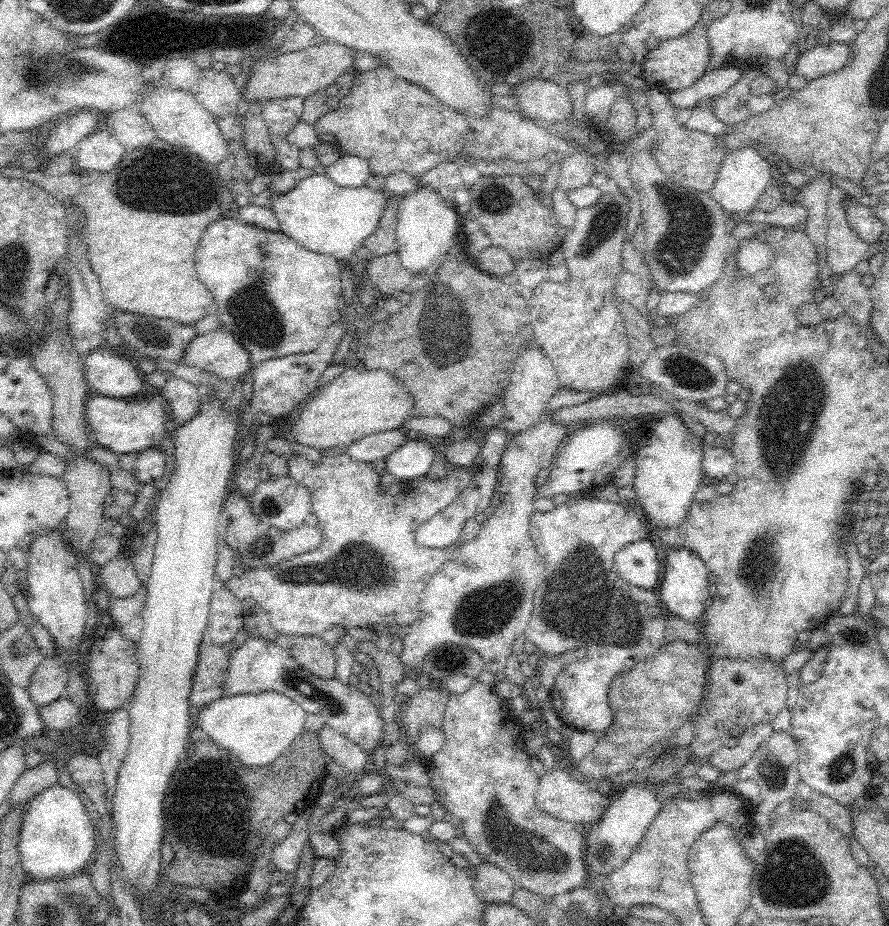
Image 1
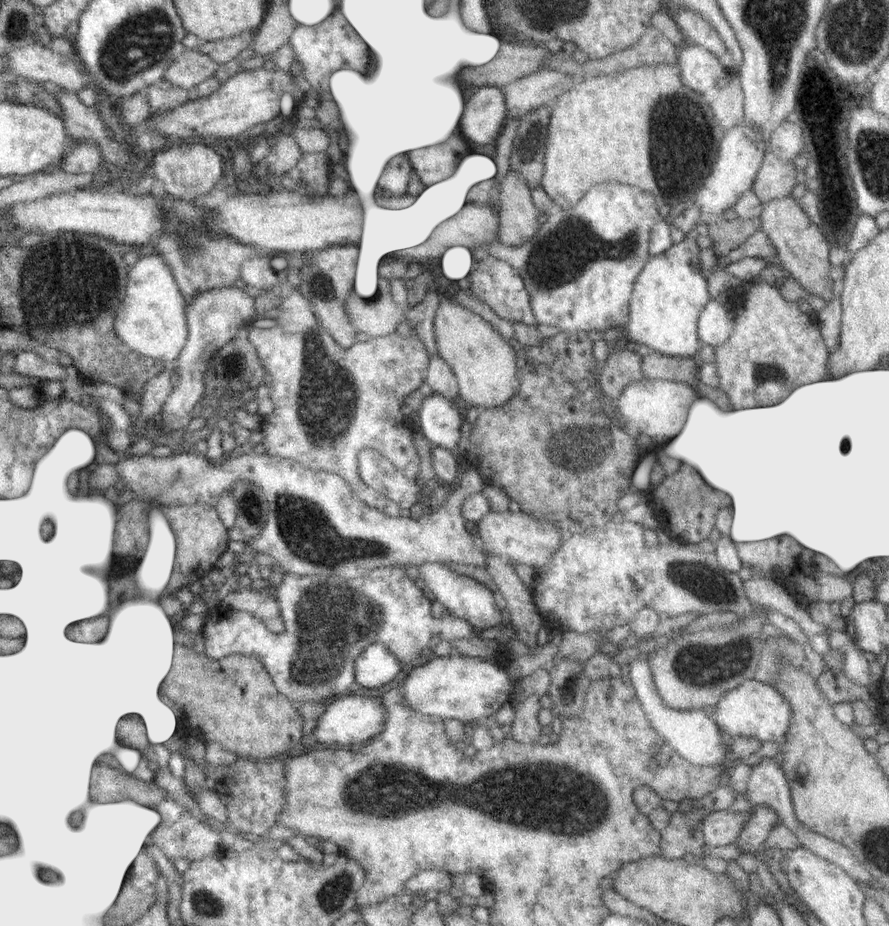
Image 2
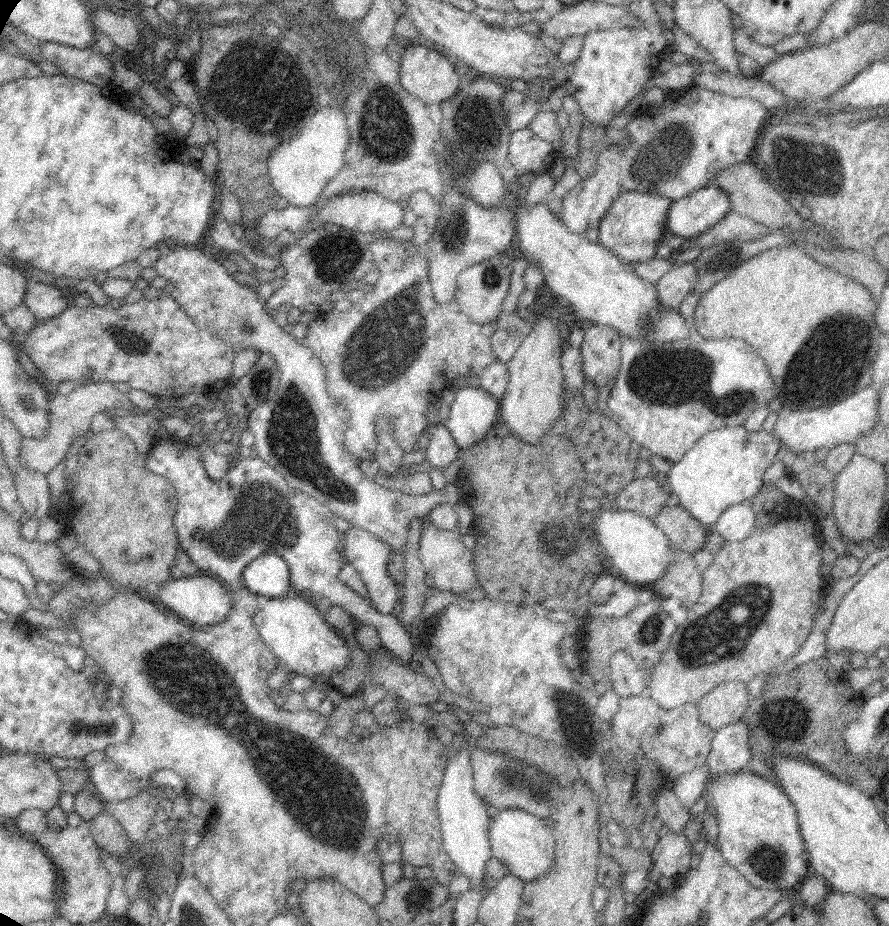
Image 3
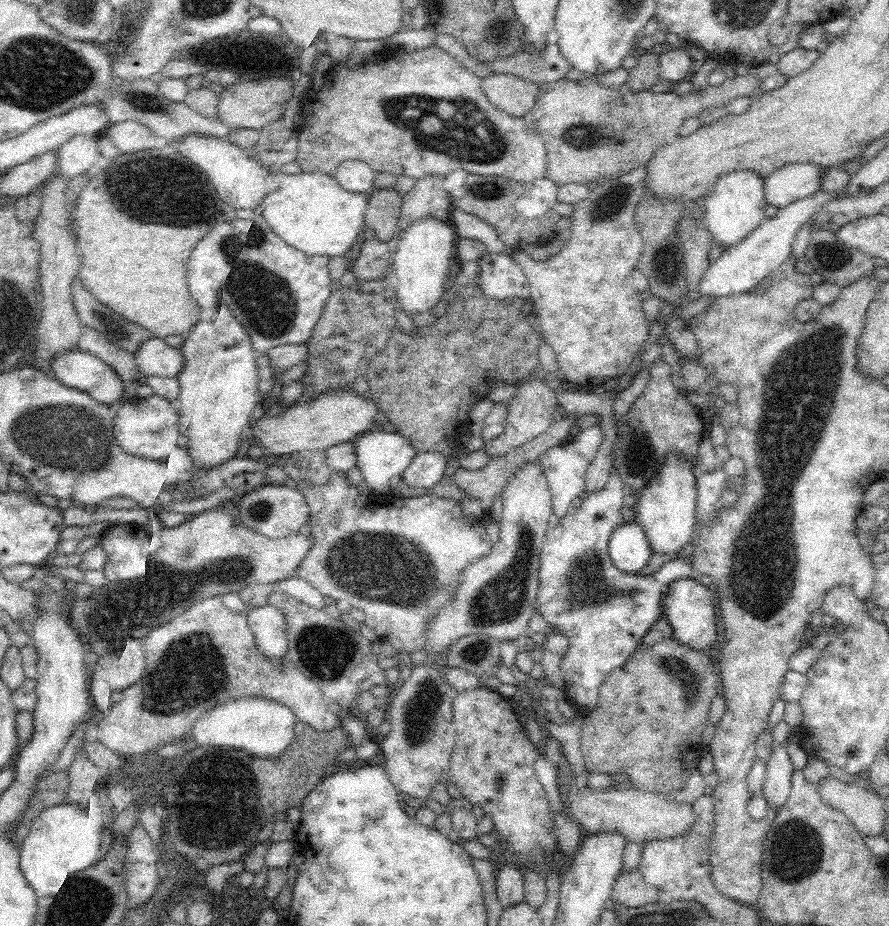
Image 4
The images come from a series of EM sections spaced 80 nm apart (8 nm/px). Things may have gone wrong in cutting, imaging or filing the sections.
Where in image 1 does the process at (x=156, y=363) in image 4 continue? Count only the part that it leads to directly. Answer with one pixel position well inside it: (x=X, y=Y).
(x=219, y=352)

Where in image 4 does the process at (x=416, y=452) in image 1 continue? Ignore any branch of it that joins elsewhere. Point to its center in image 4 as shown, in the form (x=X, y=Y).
(x=381, y=455)

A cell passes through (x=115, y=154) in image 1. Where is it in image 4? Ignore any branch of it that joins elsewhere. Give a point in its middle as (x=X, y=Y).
(x=82, y=155)

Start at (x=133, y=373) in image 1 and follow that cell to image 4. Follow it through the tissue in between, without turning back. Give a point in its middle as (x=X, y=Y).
(x=81, y=371)

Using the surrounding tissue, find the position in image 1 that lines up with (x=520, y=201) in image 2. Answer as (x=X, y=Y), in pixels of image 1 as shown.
(x=197, y=348)

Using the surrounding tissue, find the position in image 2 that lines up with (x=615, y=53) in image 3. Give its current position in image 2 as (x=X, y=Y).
(x=321, y=36)

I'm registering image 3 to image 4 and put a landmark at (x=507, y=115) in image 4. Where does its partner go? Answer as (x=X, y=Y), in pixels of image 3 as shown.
(x=707, y=683)

